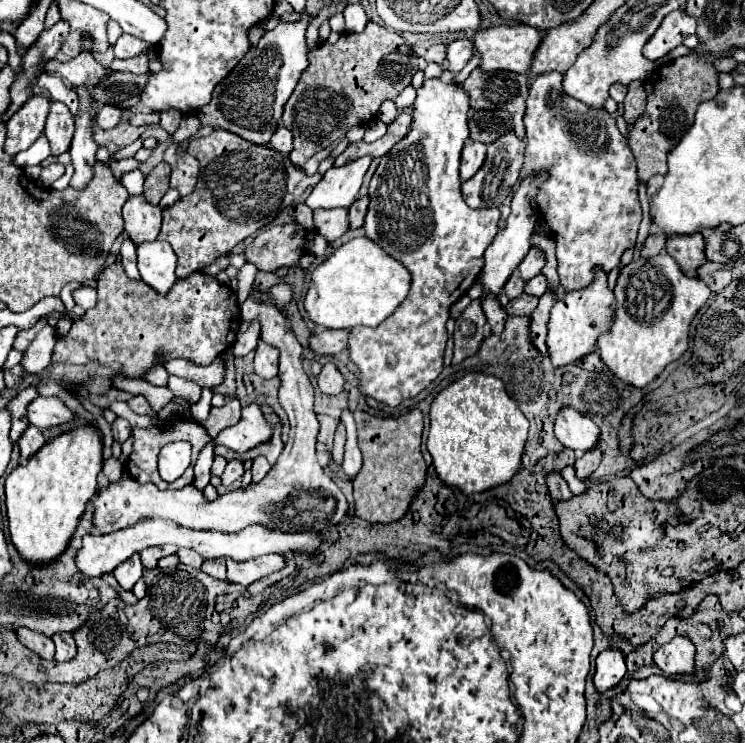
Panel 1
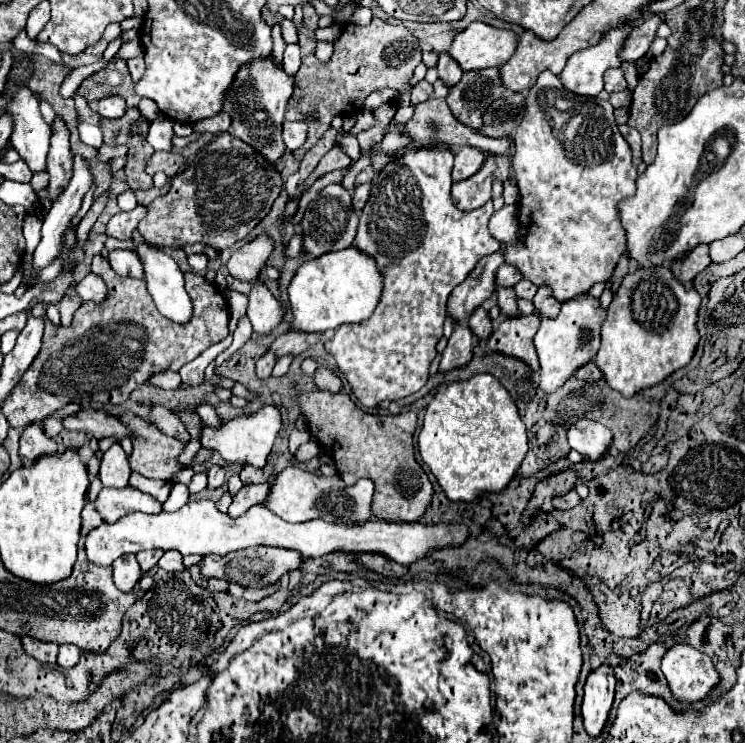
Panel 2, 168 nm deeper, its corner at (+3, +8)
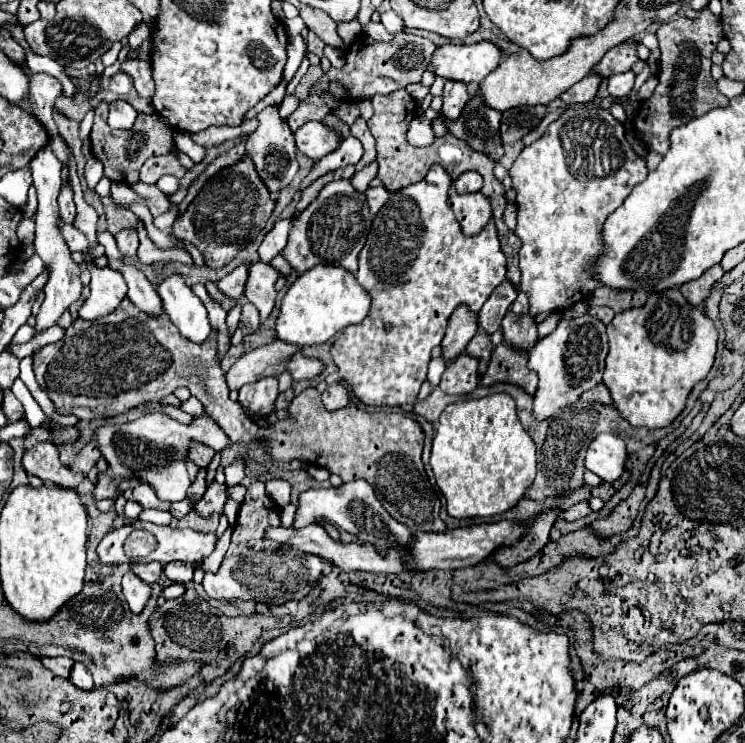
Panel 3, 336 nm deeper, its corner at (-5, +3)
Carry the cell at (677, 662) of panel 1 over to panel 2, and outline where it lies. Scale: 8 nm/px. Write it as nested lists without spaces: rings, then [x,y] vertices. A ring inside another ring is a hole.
[[[675,645],[663,655],[661,669],[673,697],[681,703],[697,703],[707,699],[721,677],[709,655],[689,645]]]

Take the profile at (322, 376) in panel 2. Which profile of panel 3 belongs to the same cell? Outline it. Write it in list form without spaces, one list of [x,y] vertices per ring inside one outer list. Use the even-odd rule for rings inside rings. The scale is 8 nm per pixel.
[[[329,384],[323,392],[323,404],[327,410],[339,410],[349,404],[349,394],[341,384]]]

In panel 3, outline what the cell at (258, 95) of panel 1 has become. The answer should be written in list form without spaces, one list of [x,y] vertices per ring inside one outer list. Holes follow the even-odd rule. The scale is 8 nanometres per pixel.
[[[271,104],[265,110],[261,110],[257,114],[259,126],[253,134],[249,134],[247,138],[247,154],[253,158],[255,168],[259,172],[259,176],[265,180],[269,192],[273,192],[275,196],[293,180],[293,176],[297,174],[297,160],[295,160],[295,140],[293,140],[293,132],[287,124],[285,118],[281,118],[279,114],[279,106]]]

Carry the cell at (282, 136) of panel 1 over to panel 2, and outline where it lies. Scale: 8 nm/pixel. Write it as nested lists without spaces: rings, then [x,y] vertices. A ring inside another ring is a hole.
[[[285,121],[283,123],[283,139],[285,139],[285,145],[289,151],[303,147],[303,143],[307,139],[307,123]]]

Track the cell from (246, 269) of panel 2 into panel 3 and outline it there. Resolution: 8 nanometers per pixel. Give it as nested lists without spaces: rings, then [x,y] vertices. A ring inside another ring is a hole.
[[[243,262],[233,272],[229,272],[227,276],[223,276],[219,280],[219,288],[231,298],[241,298],[243,292],[245,292],[247,274],[249,274],[249,262]]]

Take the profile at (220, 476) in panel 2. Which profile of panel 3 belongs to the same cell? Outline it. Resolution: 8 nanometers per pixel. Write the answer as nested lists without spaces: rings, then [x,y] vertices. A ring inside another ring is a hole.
[[[213,482],[207,492],[203,494],[203,498],[195,504],[195,510],[201,512],[203,516],[209,516],[213,512],[223,512],[223,504],[227,500],[227,486],[225,484],[219,484],[219,482]]]

